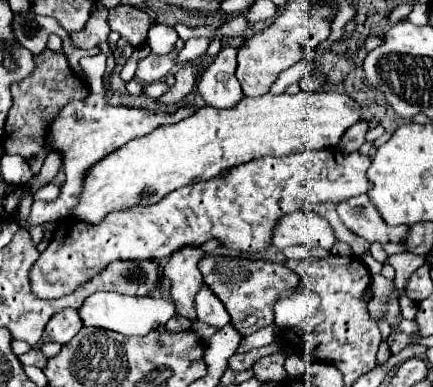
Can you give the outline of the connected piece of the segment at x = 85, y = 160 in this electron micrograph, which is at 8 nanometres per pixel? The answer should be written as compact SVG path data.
M99 53L95 57L83 57L79 63L87 75L91 95L83 101L73 101L73 103L65 105L65 109L61 109L61 113L53 121L53 125L51 125L53 135L49 137L53 149L59 149L63 155L63 169L67 173L67 181L61 187L59 199L51 201L51 203L45 203L45 201L33 203L31 215L27 219L29 225L63 221L69 215L69 209L73 209L73 205L77 205L77 201L81 199L81 185L85 183L85 173L97 161L101 161L101 157L121 149L121 145L129 143L133 137L149 135L153 129L157 129L161 125L173 125L177 121L183 121L185 117L191 117L197 111L195 105L179 107L173 113L167 113L161 109L151 111L151 109L143 109L143 107L127 107L127 105L111 107L105 103L105 89L101 87L101 71L105 71L105 55Z

